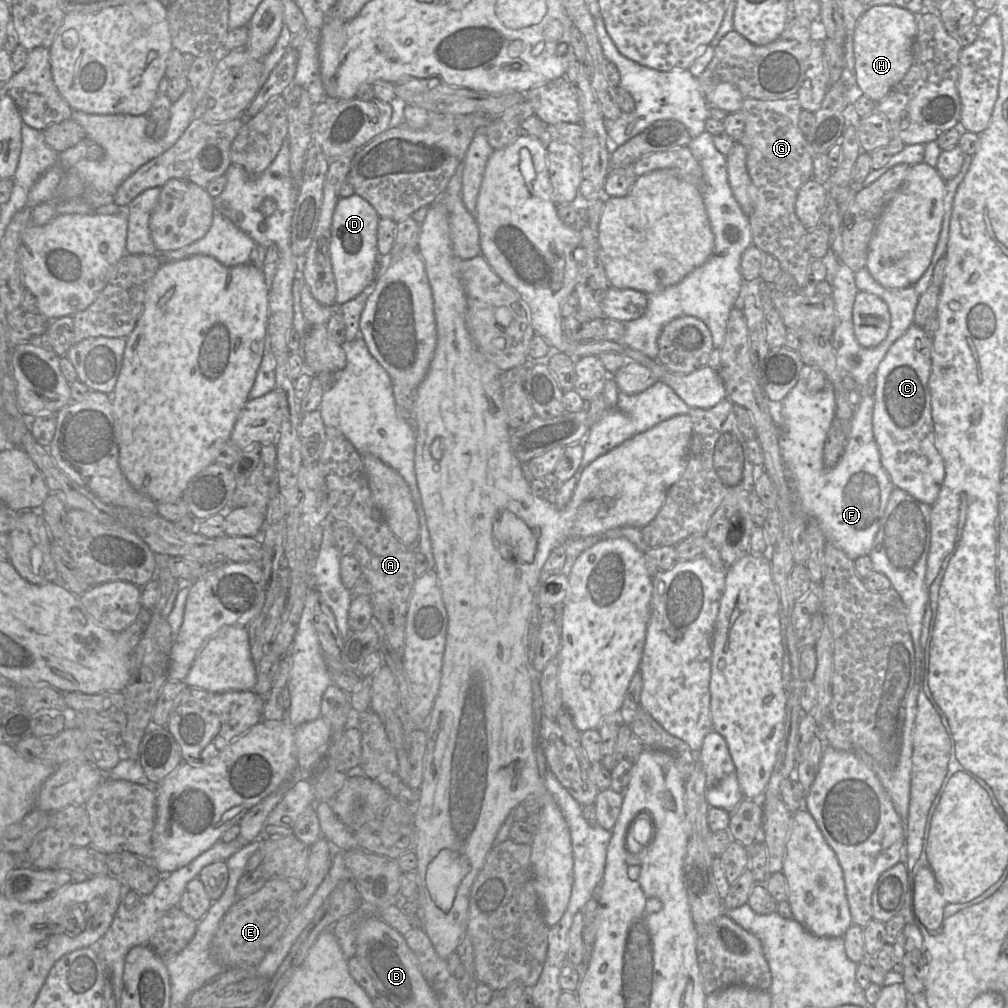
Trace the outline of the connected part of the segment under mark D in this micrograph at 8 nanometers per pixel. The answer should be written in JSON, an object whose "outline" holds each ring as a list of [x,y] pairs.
{"outline":[[[357,194],[340,197],[333,216],[330,256],[336,282],[336,305],[358,296],[374,279],[375,261],[378,254],[377,228],[380,216],[364,198]]]}

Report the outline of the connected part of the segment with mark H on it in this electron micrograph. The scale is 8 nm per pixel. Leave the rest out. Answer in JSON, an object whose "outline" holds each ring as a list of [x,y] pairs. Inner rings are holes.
{"outline":[[[879,5],[867,7],[858,20],[853,31],[855,83],[872,101],[880,102],[912,65],[918,16],[898,6]]]}

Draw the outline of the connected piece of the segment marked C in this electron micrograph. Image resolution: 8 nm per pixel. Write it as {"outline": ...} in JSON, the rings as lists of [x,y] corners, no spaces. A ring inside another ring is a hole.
{"outline":[[[912,325],[892,344],[875,372],[873,410],[873,433],[881,464],[893,486],[931,506],[945,480],[945,461],[938,447],[930,393],[933,338]]]}

